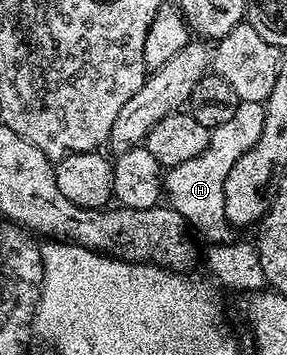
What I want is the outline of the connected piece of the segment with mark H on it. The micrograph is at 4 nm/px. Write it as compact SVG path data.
M240 102L229 121L211 129L211 140L201 154L190 161L181 161L181 165L166 168L163 177L163 193L166 202L177 213L181 213L181 217L185 217L185 221L196 232L199 230L208 239L208 244L236 242L237 235L234 235L236 232L228 229L229 224L225 213L227 178L233 165L237 165L242 155L249 149L253 149L253 145L257 145L265 125L263 108L263 103Z

